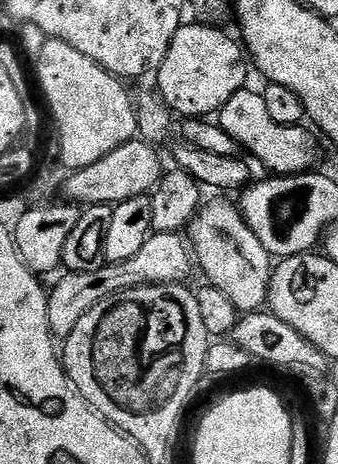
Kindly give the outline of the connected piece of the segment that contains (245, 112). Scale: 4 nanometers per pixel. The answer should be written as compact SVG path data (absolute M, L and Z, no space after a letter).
M244 89L233 93L229 101L225 101L223 108L217 112L217 122L229 137L240 148L248 151L246 154L252 160L256 159L263 167L268 167L272 176L302 175L310 172L318 157L319 151L315 148L315 139L306 131L306 126L286 127L277 125L273 117L269 117L269 109L265 109L265 101L258 90Z

